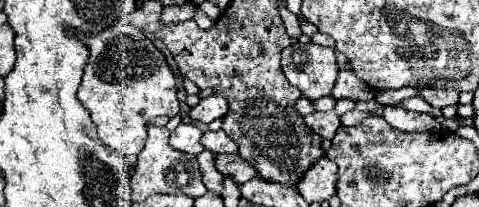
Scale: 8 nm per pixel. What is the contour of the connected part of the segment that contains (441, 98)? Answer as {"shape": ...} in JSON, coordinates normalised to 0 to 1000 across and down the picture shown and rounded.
{"shape":[[[883,420],[883,430],[875,430],[875,469],[883,469],[900,517],[925,527],[933,507],[954,507],[958,449],[954,440],[921,440],[921,430]]]}

